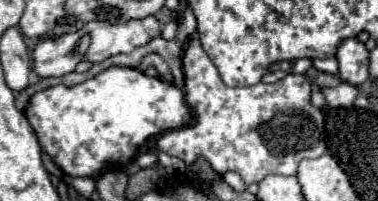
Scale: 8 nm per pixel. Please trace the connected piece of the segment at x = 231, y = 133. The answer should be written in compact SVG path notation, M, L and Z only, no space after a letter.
M198 40L188 42L182 56L182 68L184 68L184 96L194 112L194 124L160 134L156 140L156 150L176 156L186 164L194 164L198 156L202 156L210 162L216 174L222 176L226 170L238 172L246 184L260 182L266 174L292 176L296 174L300 160L318 158L326 152L324 114L320 108L314 108L310 104L310 82L306 80L304 74L288 72L284 78L280 78L274 84L260 82L248 88L228 88Z

